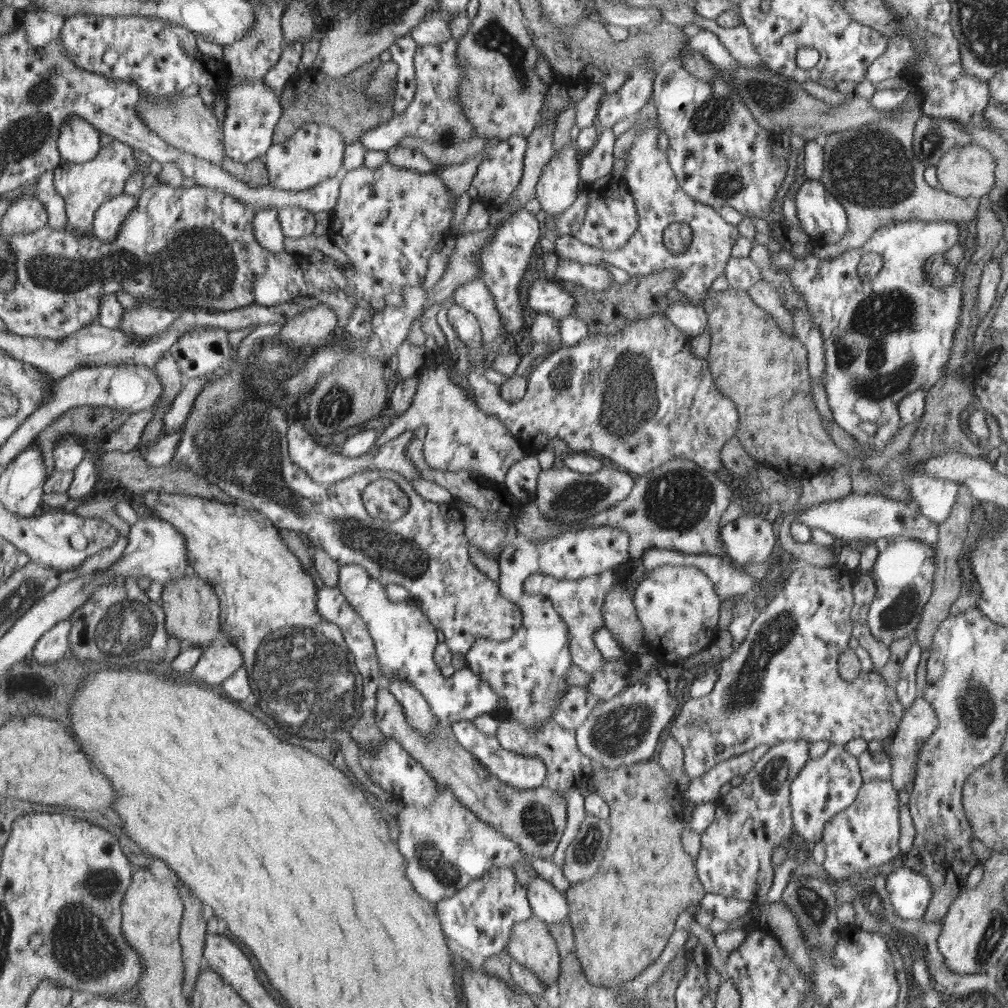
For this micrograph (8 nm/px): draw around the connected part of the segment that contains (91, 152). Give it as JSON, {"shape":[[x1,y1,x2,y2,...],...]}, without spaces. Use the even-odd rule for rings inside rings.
{"shape":[[69,119,58,134,57,147,67,163,91,162,100,153,100,134,86,120]]}

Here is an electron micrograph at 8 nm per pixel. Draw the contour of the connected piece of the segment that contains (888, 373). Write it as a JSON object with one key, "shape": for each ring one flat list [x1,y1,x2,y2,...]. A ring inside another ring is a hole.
{"shape":[[906,220,881,226,862,246,834,259,818,258,814,253,800,260,784,251,770,254,776,272,786,272,791,276,794,286,807,302,809,315,822,331,826,359,822,382,828,394,833,420,855,440,865,442,875,450,883,450,901,429,898,404,902,399,917,390,927,393,947,374,945,368,963,311,962,287,957,285,939,289,931,285,922,267,926,259,950,250,958,243,958,238,960,226,956,221],[864,254,878,254,882,258,882,268,872,280,866,282,858,272]]}

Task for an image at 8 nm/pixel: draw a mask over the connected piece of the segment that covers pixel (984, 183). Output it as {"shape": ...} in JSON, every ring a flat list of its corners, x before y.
{"shape":[[978,145,953,147,942,156,937,169,940,188,960,198,980,199,995,184,995,159]]}

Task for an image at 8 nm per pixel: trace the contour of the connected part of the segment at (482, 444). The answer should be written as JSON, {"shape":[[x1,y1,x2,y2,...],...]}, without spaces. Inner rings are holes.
{"shape":[[446,356,428,360,430,367,422,371,417,391,410,407,400,416,391,420,387,430,380,432,372,450,390,442,399,434,416,430,420,425,427,426,427,434,423,441,425,461,436,470,456,472,462,469,478,471,496,483,505,480,506,473,516,461,524,458,526,452,522,444,509,433,508,427,493,416,486,414,474,402,470,390,462,390,450,380,450,368]]}

